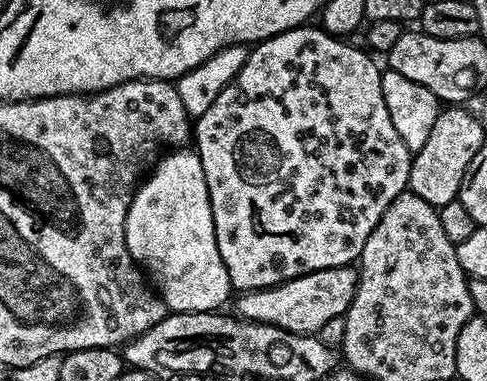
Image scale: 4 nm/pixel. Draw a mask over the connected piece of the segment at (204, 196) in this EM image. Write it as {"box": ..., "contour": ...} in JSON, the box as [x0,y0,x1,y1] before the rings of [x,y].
{"box":[126,147,232,313],"contour":[[[182,147],[171,152],[174,154],[164,158],[150,178],[148,173],[135,188],[126,216],[126,250],[131,261],[144,270],[169,312],[213,313],[223,308],[232,286],[224,259],[220,259],[220,247],[216,247],[204,167],[197,152],[188,150]]]}

